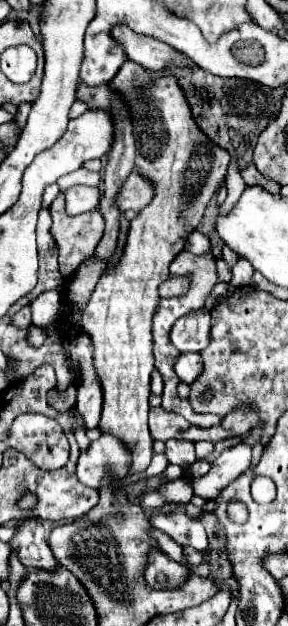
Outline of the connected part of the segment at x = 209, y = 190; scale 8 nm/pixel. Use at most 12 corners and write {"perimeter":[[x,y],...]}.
{"perimeter":[[125,61],[135,167],[155,199],[71,321],[89,333],[99,427],[153,457],[159,285],[231,157],[175,77]]}

